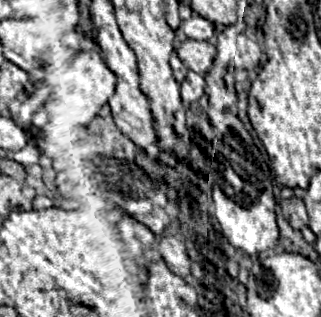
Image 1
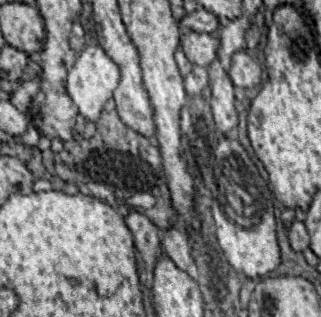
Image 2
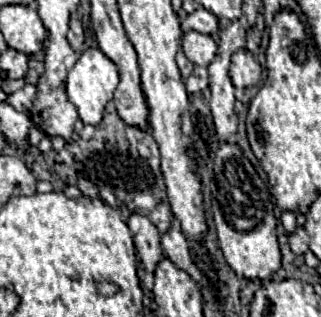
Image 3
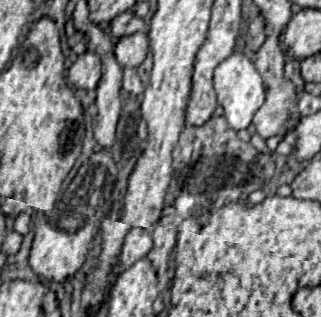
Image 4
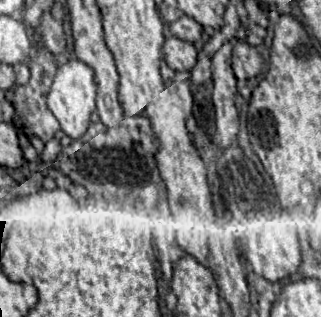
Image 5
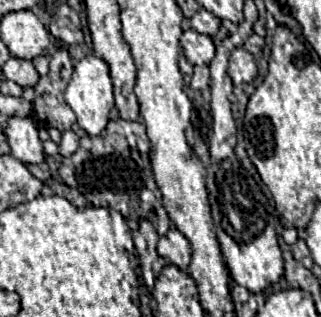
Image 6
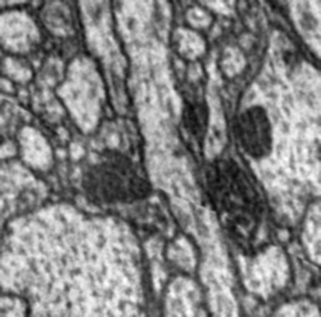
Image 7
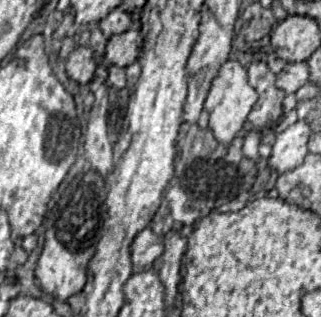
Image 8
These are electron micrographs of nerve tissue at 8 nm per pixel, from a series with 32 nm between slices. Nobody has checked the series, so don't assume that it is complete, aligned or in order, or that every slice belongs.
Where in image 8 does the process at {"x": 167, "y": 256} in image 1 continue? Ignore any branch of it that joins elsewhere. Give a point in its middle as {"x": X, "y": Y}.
{"x": 146, "y": 248}

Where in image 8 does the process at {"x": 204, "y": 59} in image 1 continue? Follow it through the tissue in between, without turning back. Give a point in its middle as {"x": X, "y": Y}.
{"x": 121, "y": 50}

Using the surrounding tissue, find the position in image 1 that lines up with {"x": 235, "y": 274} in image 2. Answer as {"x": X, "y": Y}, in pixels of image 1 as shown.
{"x": 234, "y": 255}

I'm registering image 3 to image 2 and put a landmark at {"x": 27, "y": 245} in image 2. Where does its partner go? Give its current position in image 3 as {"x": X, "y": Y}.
{"x": 27, "y": 245}

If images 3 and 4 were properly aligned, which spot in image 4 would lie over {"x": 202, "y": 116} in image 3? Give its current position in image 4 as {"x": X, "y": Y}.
{"x": 128, "y": 118}

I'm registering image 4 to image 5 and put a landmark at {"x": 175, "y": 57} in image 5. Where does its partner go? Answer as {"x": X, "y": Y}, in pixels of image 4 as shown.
{"x": 137, "y": 52}

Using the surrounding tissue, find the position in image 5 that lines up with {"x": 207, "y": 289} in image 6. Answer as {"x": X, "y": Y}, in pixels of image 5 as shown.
{"x": 225, "y": 282}

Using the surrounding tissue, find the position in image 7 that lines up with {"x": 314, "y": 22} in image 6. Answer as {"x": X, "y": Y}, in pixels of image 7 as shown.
{"x": 307, "y": 17}

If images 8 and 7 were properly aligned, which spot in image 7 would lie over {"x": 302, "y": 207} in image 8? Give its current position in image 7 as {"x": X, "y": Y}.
{"x": 25, "y": 212}

